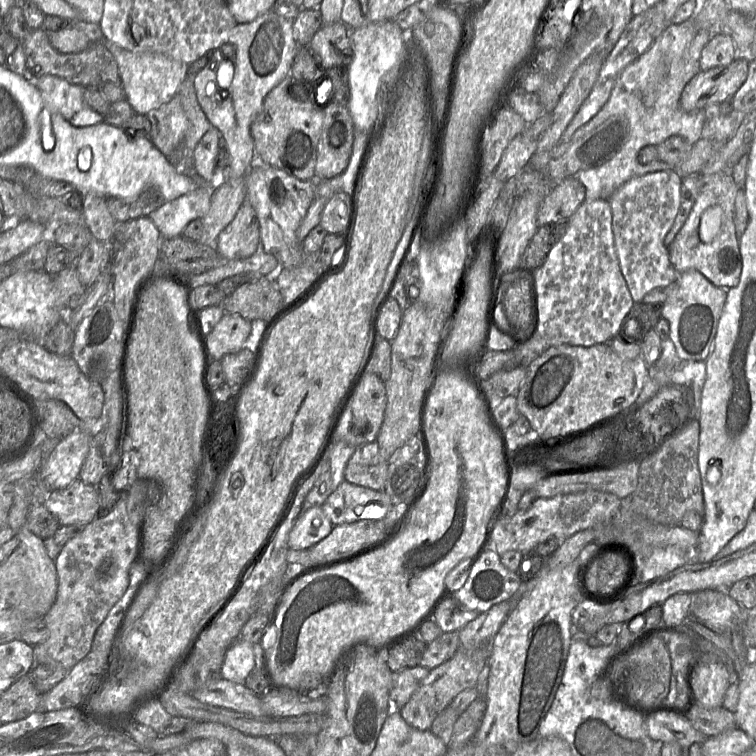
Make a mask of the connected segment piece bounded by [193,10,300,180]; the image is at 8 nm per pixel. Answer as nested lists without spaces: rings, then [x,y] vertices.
[[[270,10],[252,22],[238,23],[231,30],[228,41],[211,52],[207,65],[194,77],[197,101],[212,128],[219,131],[229,154],[229,166],[226,171],[228,180],[245,179],[250,168],[256,163],[250,126],[259,115],[266,95],[289,76],[299,48],[293,35],[293,21]]]

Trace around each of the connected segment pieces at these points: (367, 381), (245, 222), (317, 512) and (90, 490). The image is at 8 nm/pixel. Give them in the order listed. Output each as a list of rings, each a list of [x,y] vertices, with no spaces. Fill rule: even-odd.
[[[366,373],[340,420],[335,441],[345,442],[354,448],[376,441],[384,420],[385,408],[385,382],[375,373]]]
[[[244,201],[234,219],[221,231],[215,249],[224,260],[250,257],[259,247],[259,225],[252,206]]]
[[[314,506],[302,513],[289,532],[288,546],[293,550],[308,550],[327,537],[334,525],[321,506]]]
[[[79,477],[69,487],[52,491],[45,506],[61,526],[84,527],[99,515],[98,490]]]

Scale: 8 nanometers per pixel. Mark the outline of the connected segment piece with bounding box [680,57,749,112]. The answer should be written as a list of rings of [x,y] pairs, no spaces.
[[[737,57],[727,66],[701,70],[685,86],[680,107],[686,112],[730,102],[748,77],[749,62]]]

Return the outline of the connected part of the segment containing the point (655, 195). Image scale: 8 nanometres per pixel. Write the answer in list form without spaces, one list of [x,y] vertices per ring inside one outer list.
[[[650,172],[629,179],[610,197],[615,247],[635,303],[655,288],[674,284],[679,276],[670,261],[665,237],[679,210],[682,181],[676,172]]]

